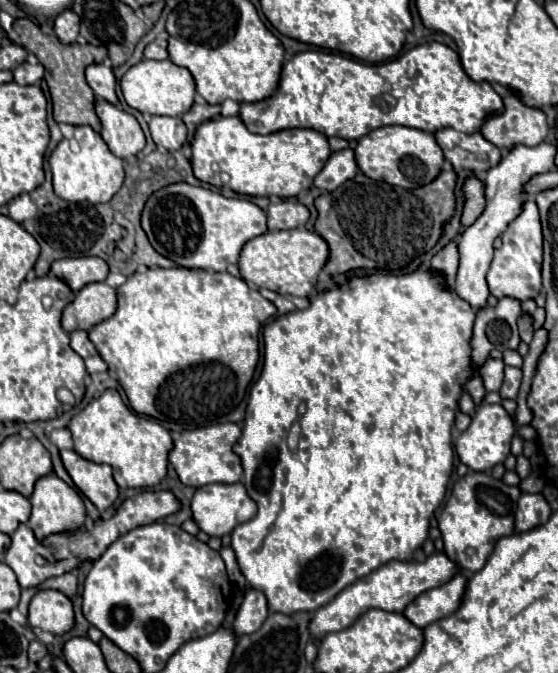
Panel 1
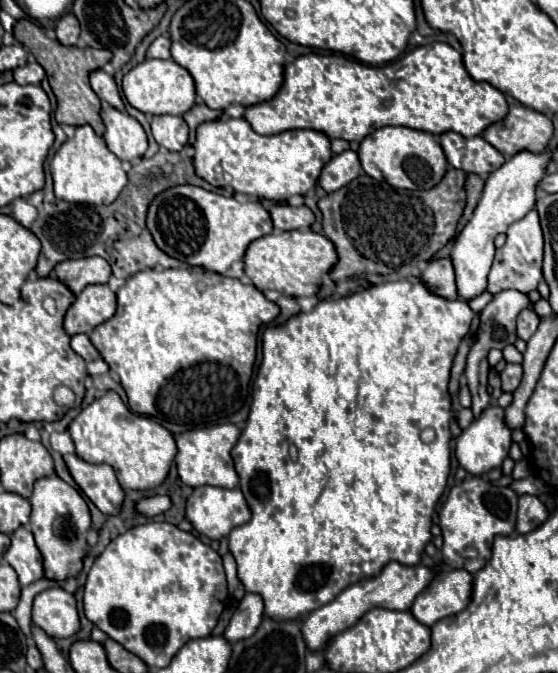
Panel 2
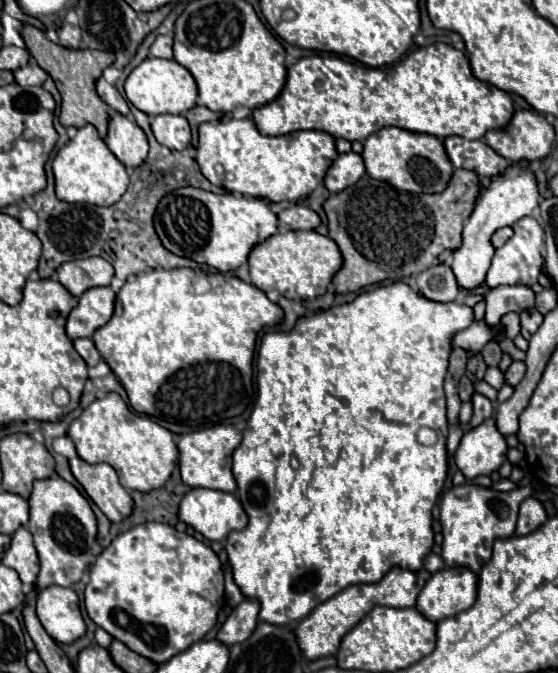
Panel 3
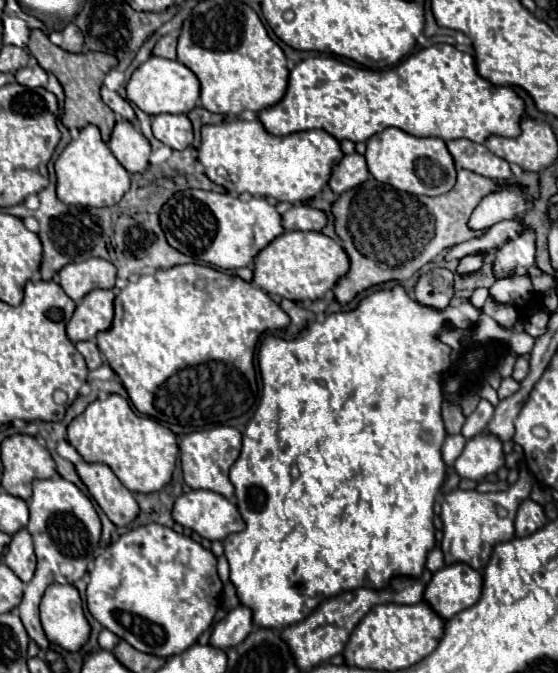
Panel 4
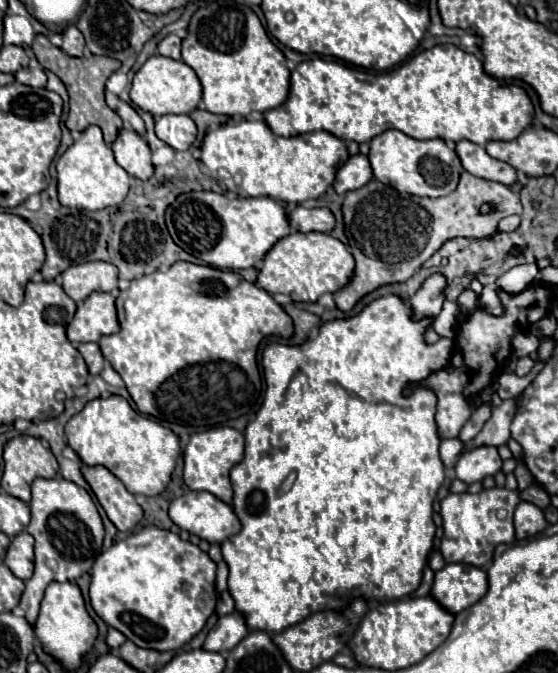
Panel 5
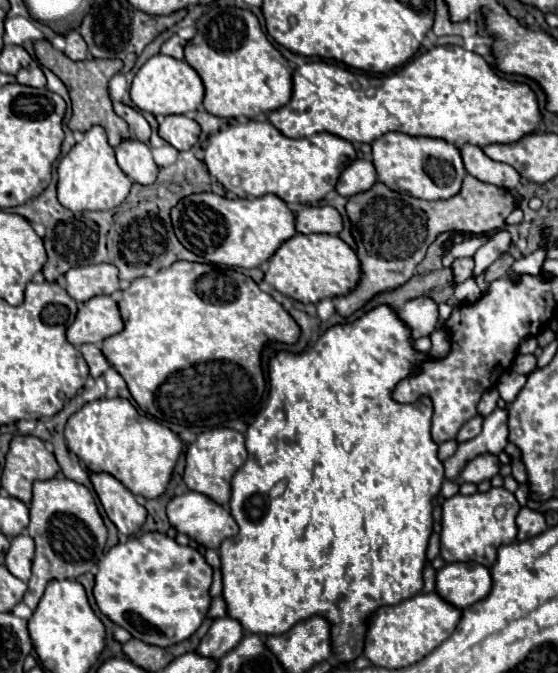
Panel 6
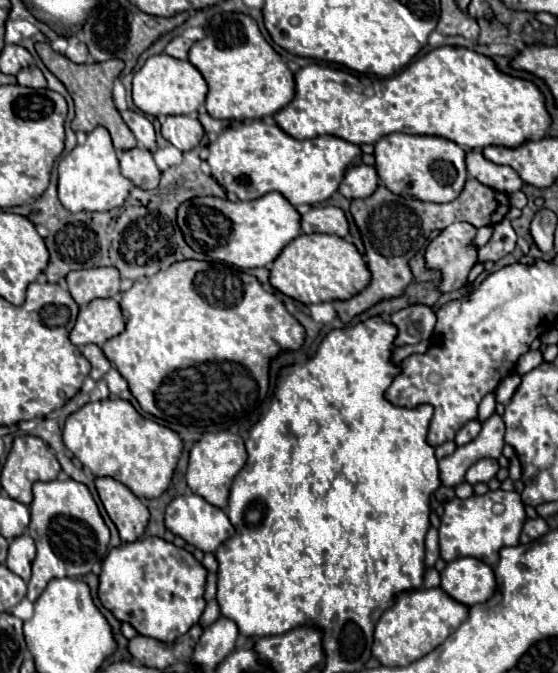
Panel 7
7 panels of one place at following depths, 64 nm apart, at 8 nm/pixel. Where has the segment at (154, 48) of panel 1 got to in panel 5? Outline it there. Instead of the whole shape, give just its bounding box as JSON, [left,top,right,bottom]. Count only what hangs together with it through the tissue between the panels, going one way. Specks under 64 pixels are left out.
[158,34,182,60]

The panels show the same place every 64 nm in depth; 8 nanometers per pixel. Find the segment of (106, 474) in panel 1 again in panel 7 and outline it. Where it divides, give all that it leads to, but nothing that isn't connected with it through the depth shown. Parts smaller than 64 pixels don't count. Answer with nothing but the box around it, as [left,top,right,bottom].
[96,478,148,542]

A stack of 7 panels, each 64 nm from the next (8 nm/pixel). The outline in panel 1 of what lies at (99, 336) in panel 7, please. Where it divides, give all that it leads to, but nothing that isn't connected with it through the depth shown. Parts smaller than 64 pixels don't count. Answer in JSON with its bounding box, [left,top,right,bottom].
[61,282,116,332]

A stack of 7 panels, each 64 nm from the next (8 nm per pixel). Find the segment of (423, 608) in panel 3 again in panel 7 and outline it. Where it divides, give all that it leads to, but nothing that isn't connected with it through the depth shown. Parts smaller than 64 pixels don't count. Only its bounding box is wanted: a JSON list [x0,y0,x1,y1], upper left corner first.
[442,556,496,606]

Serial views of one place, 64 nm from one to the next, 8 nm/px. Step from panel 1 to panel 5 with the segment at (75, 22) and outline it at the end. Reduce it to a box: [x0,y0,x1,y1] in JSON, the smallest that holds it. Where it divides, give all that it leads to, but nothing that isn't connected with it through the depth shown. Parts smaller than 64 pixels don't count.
[62,26,84,56]

